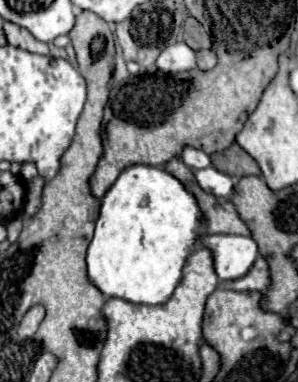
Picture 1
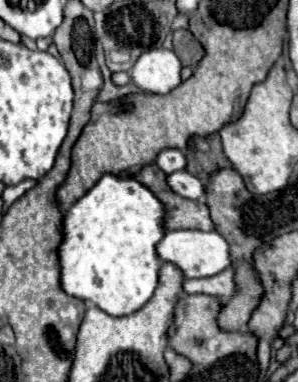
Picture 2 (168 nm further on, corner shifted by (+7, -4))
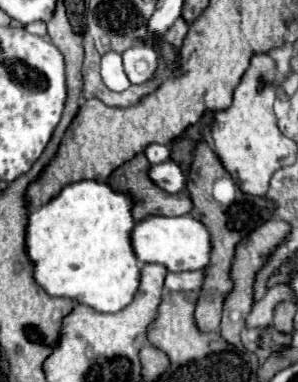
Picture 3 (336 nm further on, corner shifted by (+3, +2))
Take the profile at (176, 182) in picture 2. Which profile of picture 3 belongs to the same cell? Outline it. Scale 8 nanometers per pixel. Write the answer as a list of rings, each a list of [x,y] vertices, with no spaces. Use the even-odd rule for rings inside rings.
[[[173,160],[151,166],[149,176],[165,192],[183,192],[183,190],[187,190],[187,178]]]

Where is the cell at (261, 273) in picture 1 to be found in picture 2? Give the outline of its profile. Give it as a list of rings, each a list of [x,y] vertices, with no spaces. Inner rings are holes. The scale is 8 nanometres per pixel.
[[[225,268],[223,272],[209,276],[209,278],[199,278],[199,280],[185,280],[183,282],[183,292],[185,294],[209,294],[219,300],[227,300],[235,292],[233,284],[233,270]]]

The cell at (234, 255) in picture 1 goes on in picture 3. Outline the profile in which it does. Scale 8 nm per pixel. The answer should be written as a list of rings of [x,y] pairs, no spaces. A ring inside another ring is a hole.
[[[149,216],[137,222],[131,242],[135,254],[141,262],[157,262],[167,266],[169,272],[185,272],[185,270],[203,270],[211,258],[211,234],[203,222],[187,216],[165,218],[165,216]]]

